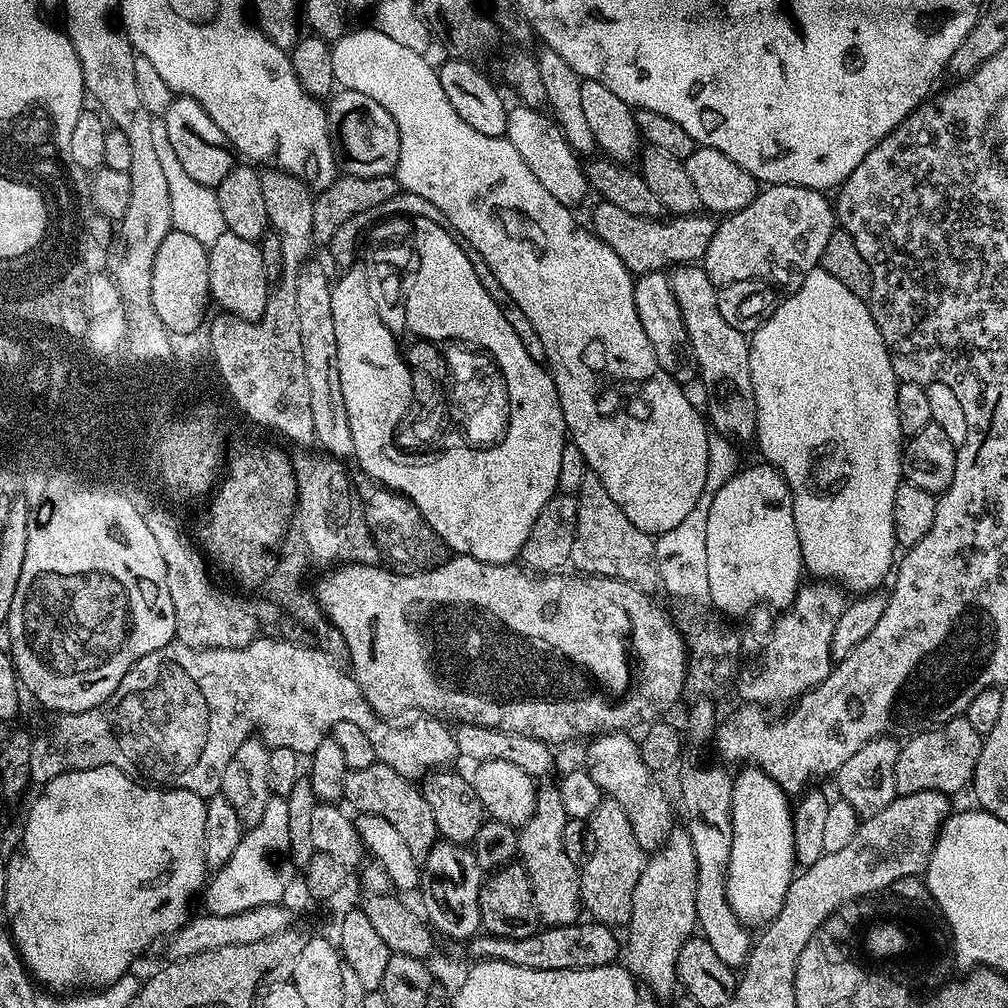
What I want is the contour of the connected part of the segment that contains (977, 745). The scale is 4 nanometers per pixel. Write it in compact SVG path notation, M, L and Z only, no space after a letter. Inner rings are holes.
M965 718L948 720L944 724L938 724L934 728L927 728L925 732L917 732L909 735L900 745L898 762L894 766L894 782L899 795L918 794L922 790L934 790L945 794L960 792L969 787L974 774L974 766L978 766L978 754L984 745L982 735L974 730L970 722Z

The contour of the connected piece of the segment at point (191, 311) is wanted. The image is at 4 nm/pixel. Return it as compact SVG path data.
M171 229L154 258L151 280L152 309L171 335L188 334L201 327L204 306L209 303L209 260L207 245Z

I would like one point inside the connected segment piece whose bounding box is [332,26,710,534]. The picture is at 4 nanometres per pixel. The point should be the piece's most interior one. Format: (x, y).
(638, 433)

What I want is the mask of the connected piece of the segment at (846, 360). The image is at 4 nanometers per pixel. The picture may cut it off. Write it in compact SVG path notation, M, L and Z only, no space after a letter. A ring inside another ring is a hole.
M817 266L800 287L777 303L774 314L770 314L767 322L751 333L750 347L750 378L752 379L752 397L756 403L756 434L755 443L760 443L760 452L765 461L779 470L788 483L792 495L794 510L794 526L798 530L798 542L802 546L802 558L805 569L813 572L813 577L824 582L831 582L841 589L863 594L877 591L884 579L889 579L894 568L894 557L898 552L896 535L894 534L894 490L902 483L900 471L900 453L902 437L898 426L898 406L896 405L896 385L894 366L890 366L890 354L886 350L886 342L878 330L872 317L871 307L861 297L850 294L838 278L826 274L824 269Z

